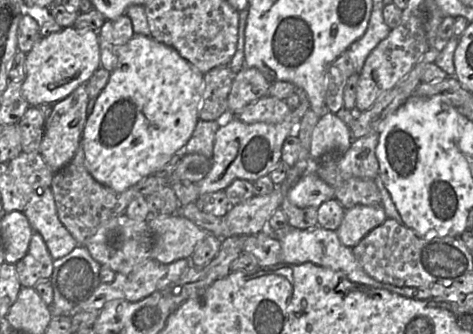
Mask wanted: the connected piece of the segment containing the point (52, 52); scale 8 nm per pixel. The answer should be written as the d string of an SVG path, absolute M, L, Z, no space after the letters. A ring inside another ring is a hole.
M65 27L61 31L41 37L26 53L25 80L22 95L30 106L56 104L82 84L87 84L101 66L99 31Z

